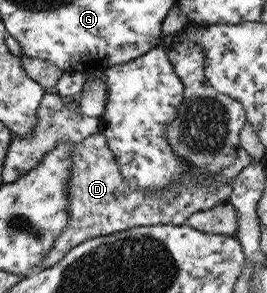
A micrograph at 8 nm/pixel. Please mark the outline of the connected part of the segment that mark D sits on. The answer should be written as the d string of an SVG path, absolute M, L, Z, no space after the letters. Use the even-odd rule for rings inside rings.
M94 133L80 142L74 143L72 149L72 169L67 181L67 202L69 218L65 230L56 237L54 245L44 256L41 269L55 266L74 246L98 236L123 232L140 226L175 225L181 226L192 214L207 211L218 204L229 204L233 192L230 181L226 179L208 179L201 186L197 184L196 175L190 179L184 175L179 186L169 188L169 192L141 192L131 188L122 177L122 171L116 163L114 151L108 147L106 135Z

